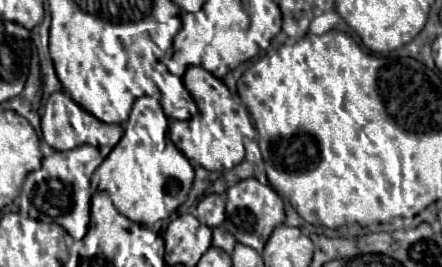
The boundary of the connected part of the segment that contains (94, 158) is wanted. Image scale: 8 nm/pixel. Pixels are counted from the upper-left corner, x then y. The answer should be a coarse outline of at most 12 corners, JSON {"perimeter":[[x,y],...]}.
{"perimeter":[[92,145],[54,149],[22,185],[28,215],[82,239]]}

